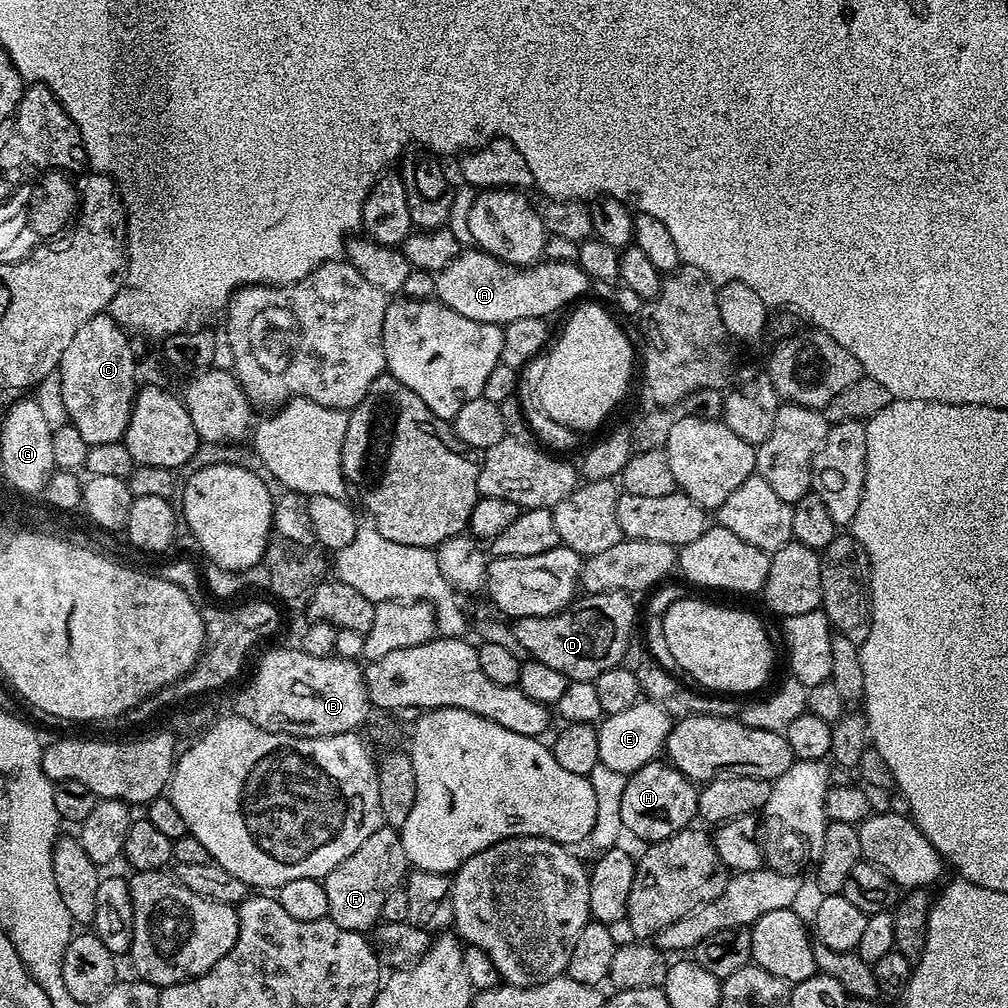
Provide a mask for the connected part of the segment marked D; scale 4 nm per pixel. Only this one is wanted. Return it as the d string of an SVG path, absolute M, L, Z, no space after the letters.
M627 592L584 594L554 616L517 616L511 626L531 659L558 670L569 681L595 682L598 674L621 663L627 644L637 631L636 604L632 600L635 599Z

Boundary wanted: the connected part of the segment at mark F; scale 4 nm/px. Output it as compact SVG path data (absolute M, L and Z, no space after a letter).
M387 826L374 830L350 858L338 862L338 866L324 877L322 883L330 902L328 919L342 926L342 930L371 933L381 923L386 894L405 883L409 868L399 831Z

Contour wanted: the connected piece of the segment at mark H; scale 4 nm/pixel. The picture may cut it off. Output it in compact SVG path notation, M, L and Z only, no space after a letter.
M654 759L637 772L631 773L626 782L626 790L622 790L624 832L637 836L643 842L670 838L697 819L699 797L697 785L693 781L663 759Z

